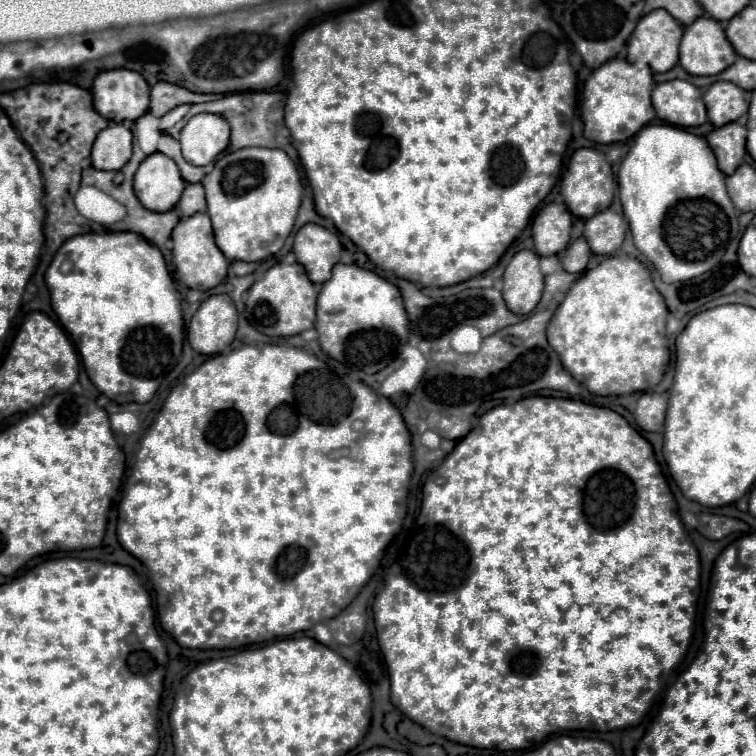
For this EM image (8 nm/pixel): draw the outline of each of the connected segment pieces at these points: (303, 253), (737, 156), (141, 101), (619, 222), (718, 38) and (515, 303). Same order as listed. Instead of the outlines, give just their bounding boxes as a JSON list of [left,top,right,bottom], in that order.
[[293,224,341,284],[707,122,747,176],[93,68,149,122],[585,208,629,254],[679,14,737,76],[505,250,543,314]]

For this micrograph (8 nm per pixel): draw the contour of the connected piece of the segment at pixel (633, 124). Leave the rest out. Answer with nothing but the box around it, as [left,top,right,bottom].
[581,58,655,144]

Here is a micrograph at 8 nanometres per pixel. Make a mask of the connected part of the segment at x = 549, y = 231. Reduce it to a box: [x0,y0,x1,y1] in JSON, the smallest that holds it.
[531,204,571,256]

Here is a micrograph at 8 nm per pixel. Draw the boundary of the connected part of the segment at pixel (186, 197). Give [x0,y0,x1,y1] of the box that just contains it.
[175,184,205,218]

